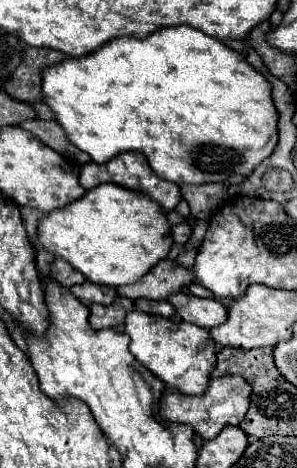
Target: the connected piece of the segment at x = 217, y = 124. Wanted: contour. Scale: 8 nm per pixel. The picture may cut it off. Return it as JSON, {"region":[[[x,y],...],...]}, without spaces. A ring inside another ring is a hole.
{"region":[[[175,26],[175,28],[165,28],[165,30],[157,30],[153,32],[149,38],[145,40],[137,40],[137,38],[117,38],[113,42],[107,42],[107,46],[101,46],[97,52],[87,54],[83,58],[69,58],[63,60],[51,68],[47,68],[47,72],[43,72],[43,96],[45,96],[45,104],[51,106],[51,110],[57,114],[59,124],[65,128],[69,140],[83,152],[87,152],[93,162],[107,162],[111,158],[115,158],[121,152],[127,150],[135,150],[135,152],[143,152],[149,158],[151,168],[169,182],[175,184],[209,184],[209,182],[227,182],[227,178],[231,174],[239,174],[239,176],[249,176],[255,166],[259,166],[265,158],[269,158],[277,146],[277,108],[273,104],[271,98],[271,82],[255,68],[251,66],[239,52],[227,48],[223,42],[203,34],[201,30],[193,28],[193,26]]]}

